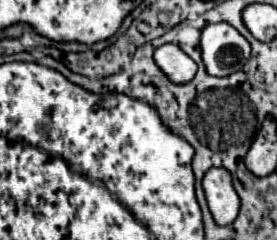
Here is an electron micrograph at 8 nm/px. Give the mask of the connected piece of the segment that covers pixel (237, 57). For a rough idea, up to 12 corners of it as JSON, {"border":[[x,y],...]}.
{"border":[[227,22],[201,30],[211,76],[229,76],[249,60],[249,42]]}

